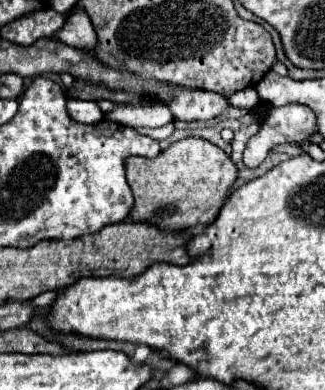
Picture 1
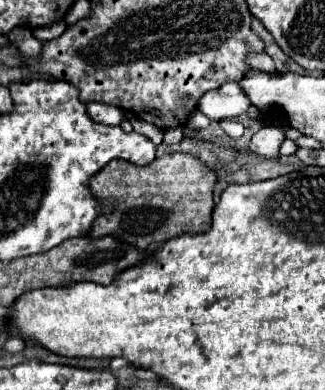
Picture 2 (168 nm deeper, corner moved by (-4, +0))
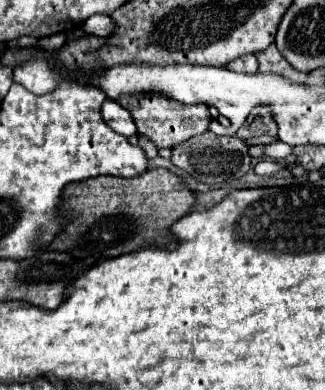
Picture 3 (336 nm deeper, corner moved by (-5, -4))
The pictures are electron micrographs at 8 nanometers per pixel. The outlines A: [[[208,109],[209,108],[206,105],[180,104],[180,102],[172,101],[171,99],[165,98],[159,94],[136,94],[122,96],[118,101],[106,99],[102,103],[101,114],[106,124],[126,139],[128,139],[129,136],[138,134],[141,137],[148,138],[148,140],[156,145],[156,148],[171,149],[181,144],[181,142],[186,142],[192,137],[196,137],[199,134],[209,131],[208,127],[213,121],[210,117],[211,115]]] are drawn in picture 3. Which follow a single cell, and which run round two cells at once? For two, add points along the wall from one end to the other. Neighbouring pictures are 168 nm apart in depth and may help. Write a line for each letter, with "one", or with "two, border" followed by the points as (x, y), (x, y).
A: two, border (117, 102), (131, 114), (137, 133)

